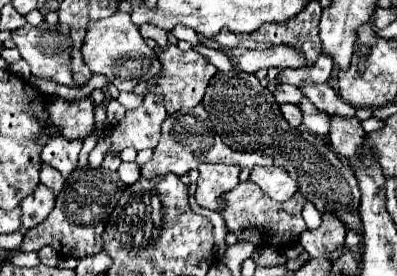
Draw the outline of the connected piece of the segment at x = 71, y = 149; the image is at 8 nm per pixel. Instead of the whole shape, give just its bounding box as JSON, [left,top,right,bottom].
[41,136,81,178]

